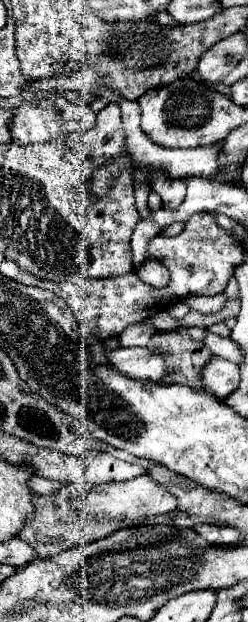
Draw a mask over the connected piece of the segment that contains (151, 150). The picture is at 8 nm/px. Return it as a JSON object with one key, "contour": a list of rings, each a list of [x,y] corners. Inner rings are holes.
{"contour":[[[121,99],[121,117],[125,125],[125,151],[131,155],[133,161],[143,165],[147,171],[151,169],[165,169],[171,177],[193,177],[193,175],[205,175],[205,177],[217,177],[219,179],[219,163],[217,155],[221,153],[221,147],[197,147],[197,149],[165,149],[155,145],[147,135],[143,135],[139,127],[139,103]]]}

